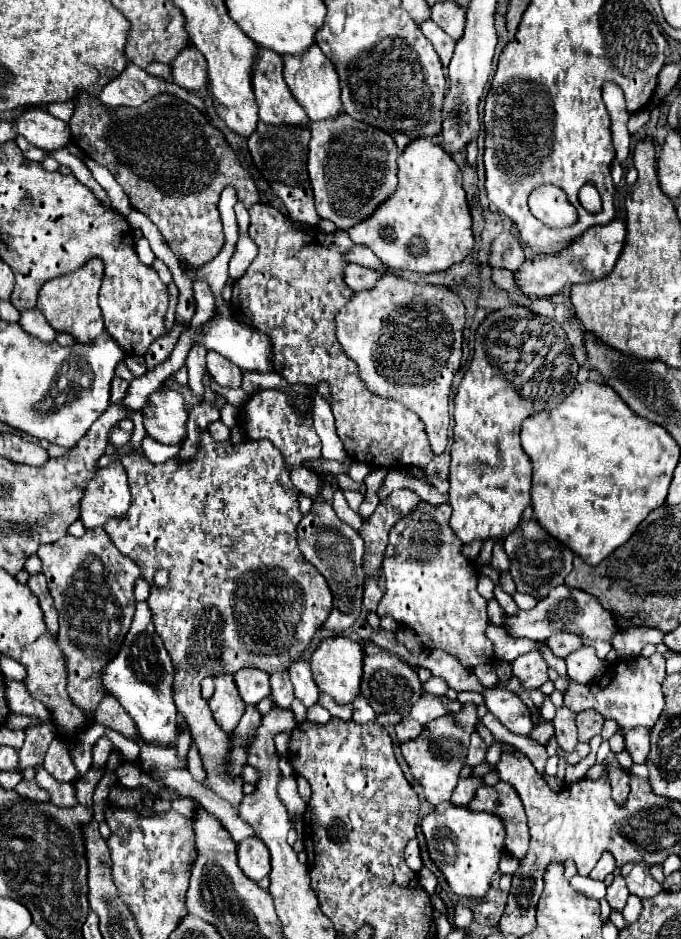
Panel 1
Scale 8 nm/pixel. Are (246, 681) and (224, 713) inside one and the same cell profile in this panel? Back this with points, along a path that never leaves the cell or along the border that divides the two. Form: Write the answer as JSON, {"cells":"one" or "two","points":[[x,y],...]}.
{"cells":"two","points":[[234,673],[235,684],[236,687],[239,689],[240,699],[243,699],[246,705]]}

